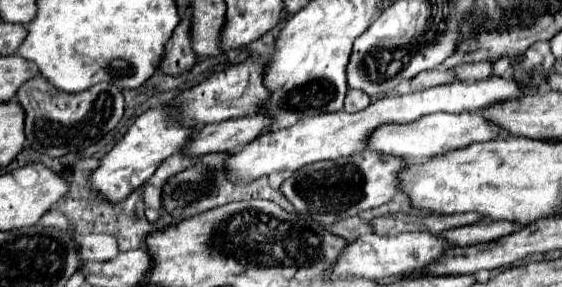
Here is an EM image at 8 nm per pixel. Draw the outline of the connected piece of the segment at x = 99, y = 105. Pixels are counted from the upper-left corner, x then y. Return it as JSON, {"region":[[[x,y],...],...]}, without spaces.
{"region":[[[36,75],[18,89],[16,99],[26,113],[24,133],[28,145],[34,151],[50,157],[84,151],[86,147],[100,141],[106,133],[110,133],[124,113],[122,91],[112,83],[98,83],[84,93],[70,95],[64,91],[54,91],[40,75]]]}

